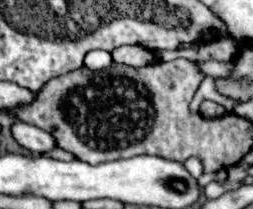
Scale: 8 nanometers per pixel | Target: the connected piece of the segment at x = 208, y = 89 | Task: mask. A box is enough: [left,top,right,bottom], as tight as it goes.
[191,78,235,112]

